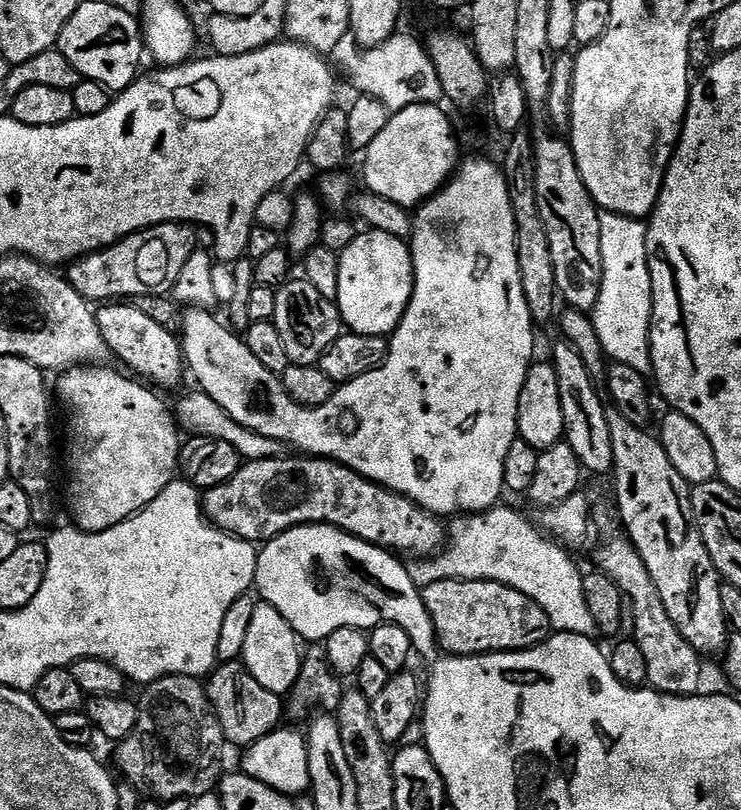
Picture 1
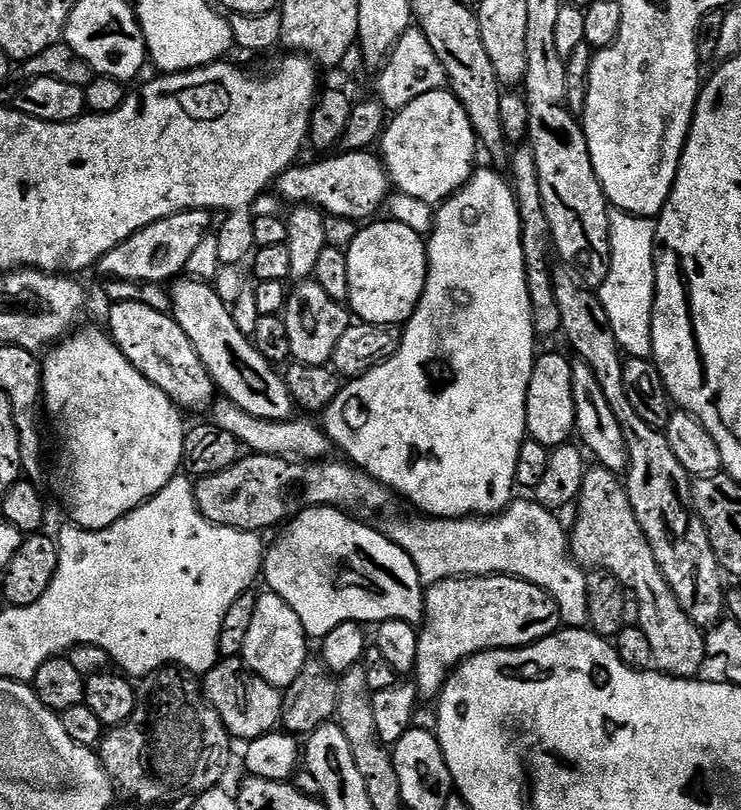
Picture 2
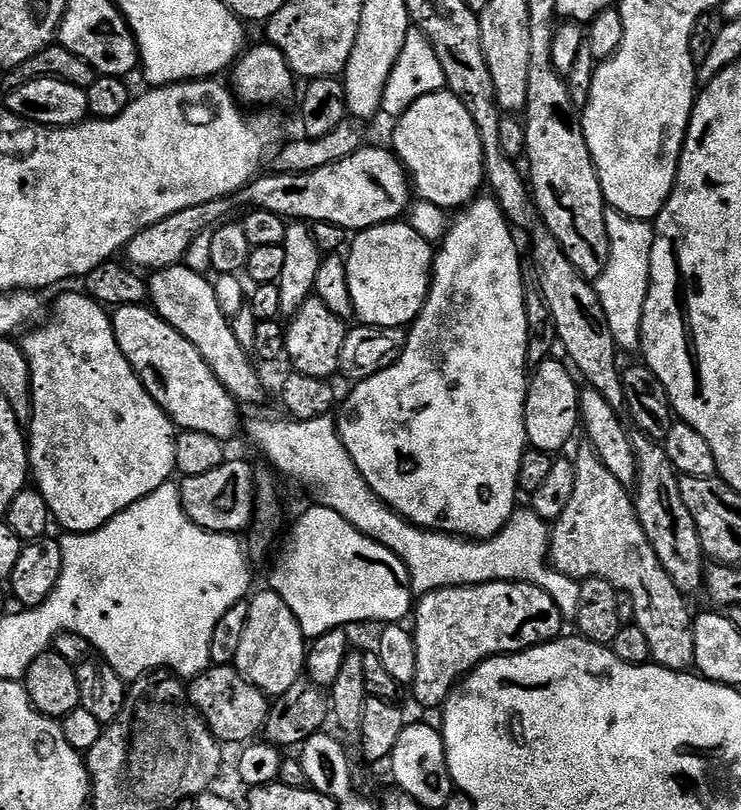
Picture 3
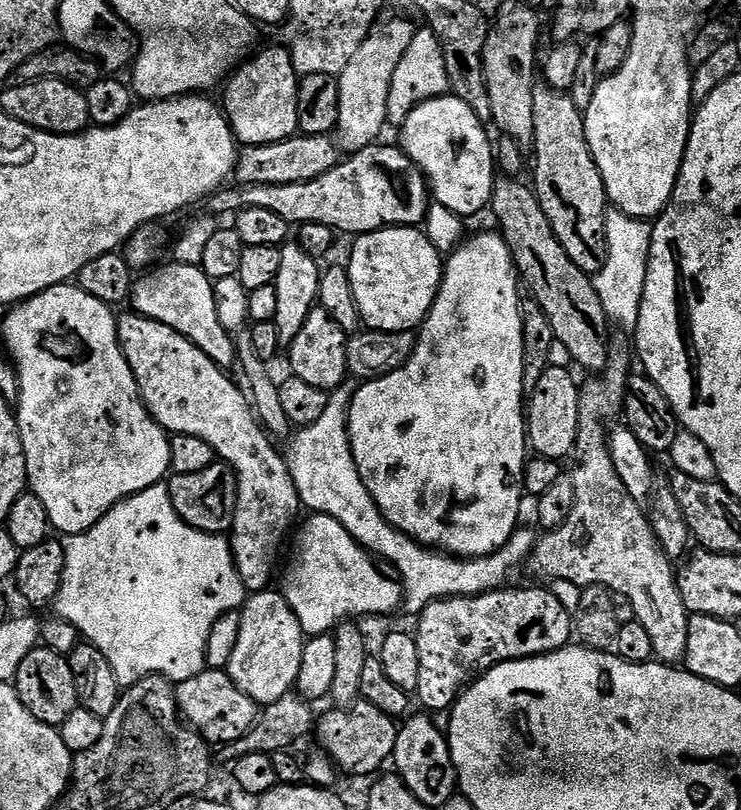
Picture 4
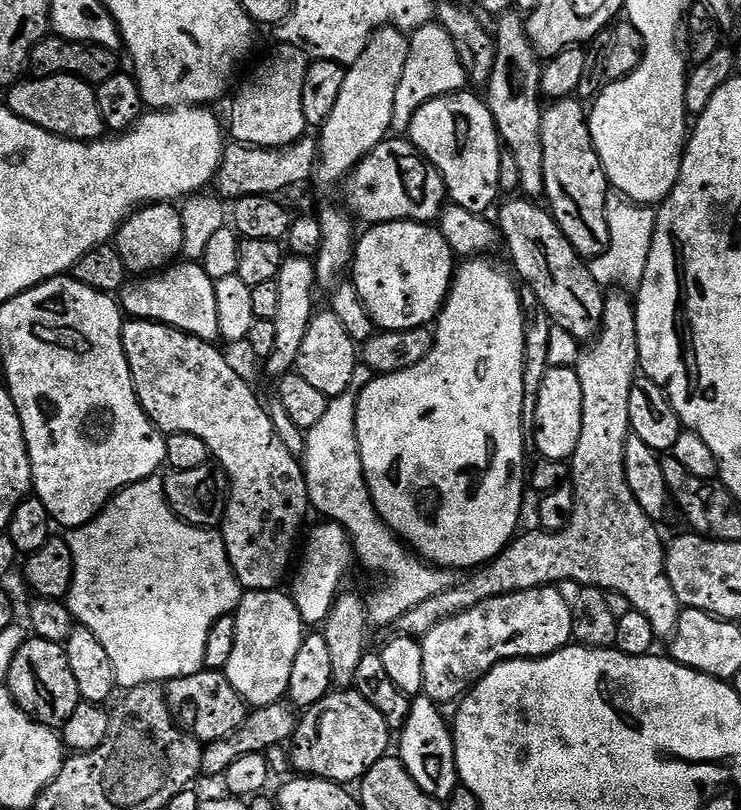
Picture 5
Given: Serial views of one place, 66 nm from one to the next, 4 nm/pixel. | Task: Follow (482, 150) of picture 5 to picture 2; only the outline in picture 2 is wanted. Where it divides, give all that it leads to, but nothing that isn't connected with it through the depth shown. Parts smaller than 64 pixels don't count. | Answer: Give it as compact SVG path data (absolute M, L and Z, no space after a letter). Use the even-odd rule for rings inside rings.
M449 90L422 94L422 98L414 98L410 106L395 113L387 121L379 137L379 144L379 155L388 170L388 179L394 185L395 191L402 195L409 195L410 198L420 199L431 206L439 206L451 196L456 195L468 183L468 179L472 177L477 167L478 143L475 131L472 129L466 110L460 105L455 94Z

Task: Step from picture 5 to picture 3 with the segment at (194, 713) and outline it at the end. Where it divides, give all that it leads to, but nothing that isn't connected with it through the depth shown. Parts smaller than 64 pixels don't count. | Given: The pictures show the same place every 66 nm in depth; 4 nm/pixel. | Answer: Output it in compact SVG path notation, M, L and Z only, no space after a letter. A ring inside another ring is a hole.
M209 666L201 676L191 677L187 689L188 701L192 703L194 711L201 716L208 725L208 731L221 745L244 746L255 741L263 733L264 723L268 721L269 697L264 695L261 688L254 687L235 666Z

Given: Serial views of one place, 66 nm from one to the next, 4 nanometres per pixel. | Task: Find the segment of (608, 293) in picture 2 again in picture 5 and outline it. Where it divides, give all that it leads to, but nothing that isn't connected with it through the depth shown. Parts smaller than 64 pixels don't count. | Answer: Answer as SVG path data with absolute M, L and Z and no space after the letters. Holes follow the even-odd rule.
M611 195L607 202L607 230L610 242L602 255L589 261L591 274L602 288L622 287L636 288L644 276L646 262L652 246L653 234L656 229L655 209L645 205L636 205L619 195Z

